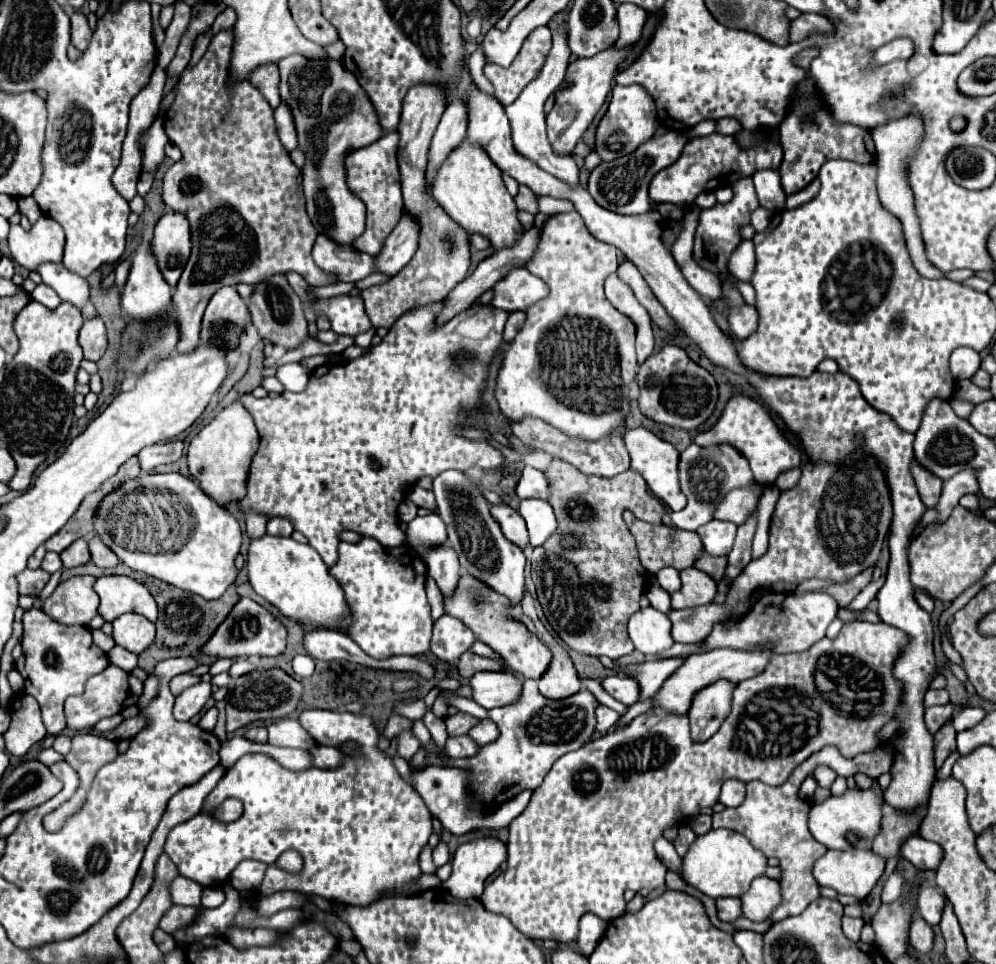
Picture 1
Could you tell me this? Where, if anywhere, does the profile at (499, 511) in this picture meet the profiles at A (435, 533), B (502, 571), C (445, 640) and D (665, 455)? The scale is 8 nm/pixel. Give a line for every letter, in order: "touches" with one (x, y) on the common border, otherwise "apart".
A: apart
B: touches (502, 529)
C: apart
D: apart

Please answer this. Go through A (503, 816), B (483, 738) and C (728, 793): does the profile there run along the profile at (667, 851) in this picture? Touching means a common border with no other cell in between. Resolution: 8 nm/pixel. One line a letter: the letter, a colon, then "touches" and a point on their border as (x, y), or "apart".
A: apart
B: apart
C: apart

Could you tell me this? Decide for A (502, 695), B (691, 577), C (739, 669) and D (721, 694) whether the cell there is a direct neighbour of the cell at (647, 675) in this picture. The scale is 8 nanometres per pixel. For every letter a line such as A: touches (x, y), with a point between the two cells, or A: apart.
A: apart
B: apart
C: touches (670, 675)
D: apart

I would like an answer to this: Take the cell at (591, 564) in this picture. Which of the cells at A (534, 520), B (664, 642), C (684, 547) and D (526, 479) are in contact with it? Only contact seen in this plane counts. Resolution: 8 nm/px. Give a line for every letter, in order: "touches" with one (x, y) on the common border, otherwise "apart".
A: touches (556, 527)
B: touches (627, 628)
C: touches (634, 537)
D: touches (548, 485)

